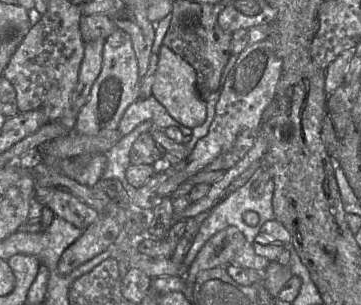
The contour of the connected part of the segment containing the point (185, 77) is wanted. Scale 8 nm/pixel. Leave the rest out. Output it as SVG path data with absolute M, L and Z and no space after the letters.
M162 45L159 51L159 63L155 74L152 95L165 107L173 119L188 128L198 127L206 119L206 101L203 101L198 95L195 70L165 45Z

